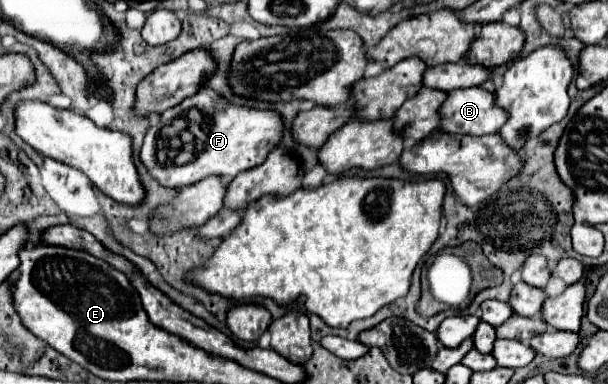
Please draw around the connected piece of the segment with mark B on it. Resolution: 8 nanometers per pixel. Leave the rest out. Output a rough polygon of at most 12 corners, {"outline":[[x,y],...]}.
{"outline":[[486,89],[450,91],[438,129],[480,137],[508,119]]}

